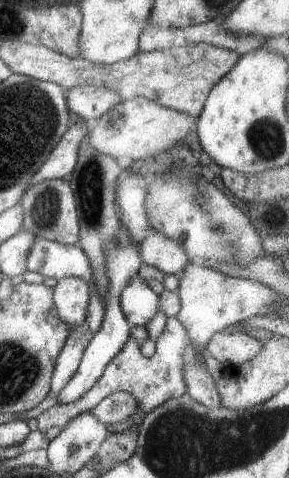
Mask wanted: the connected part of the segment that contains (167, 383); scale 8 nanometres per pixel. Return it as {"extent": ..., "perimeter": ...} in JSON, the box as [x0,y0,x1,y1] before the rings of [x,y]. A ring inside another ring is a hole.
{"extent":[37,317,190,433],"perimeter":[[[175,317],[168,318],[162,332],[156,338],[155,350],[150,357],[144,357],[140,353],[137,342],[132,337],[109,359],[102,370],[101,376],[86,390],[77,400],[68,403],[56,403],[38,414],[37,430],[45,433],[51,426],[63,428],[74,416],[86,413],[108,394],[125,391],[132,394],[138,401],[138,408],[145,414],[159,406],[167,399],[181,396],[186,391],[184,385],[184,369],[182,366],[188,356],[187,346],[190,340],[183,326],[177,322]]]}

